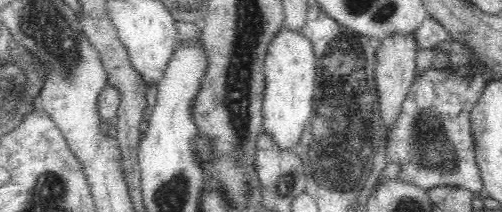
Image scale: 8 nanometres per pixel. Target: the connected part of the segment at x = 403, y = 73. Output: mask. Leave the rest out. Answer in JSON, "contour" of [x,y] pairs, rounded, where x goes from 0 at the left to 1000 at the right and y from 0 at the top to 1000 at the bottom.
{"contour":[[[787,160],[769,175],[755,212],[749,264],[747,363],[759,519],[759,585],[769,613],[771,660],[775,623],[793,557],[811,434],[821,406],[829,349],[829,184],[825,165]]]}

